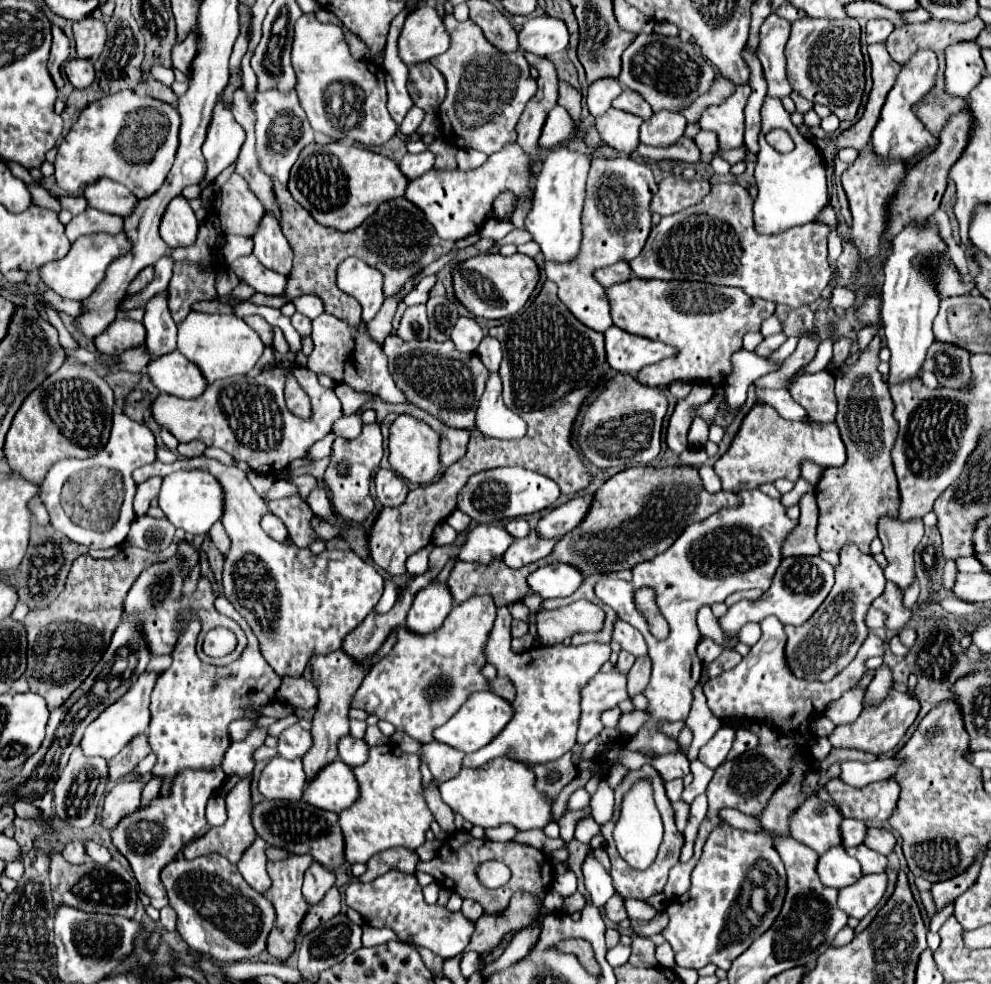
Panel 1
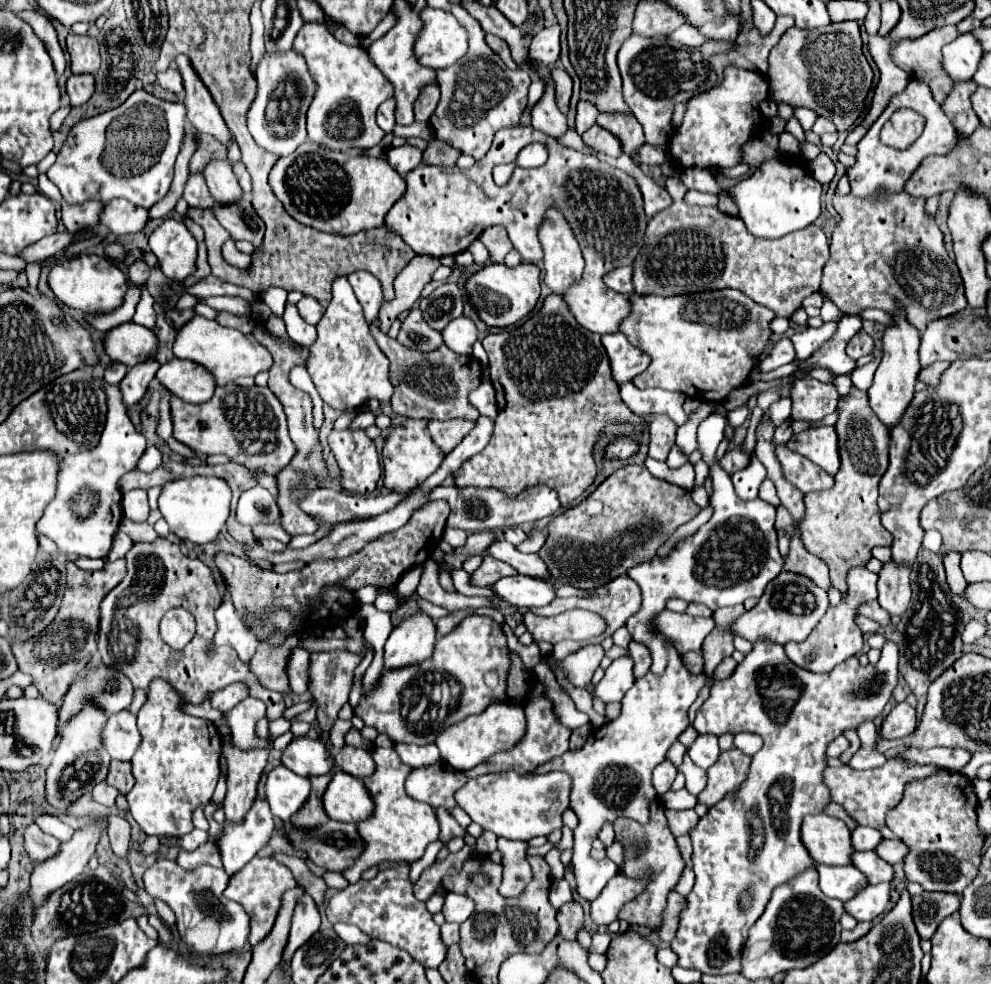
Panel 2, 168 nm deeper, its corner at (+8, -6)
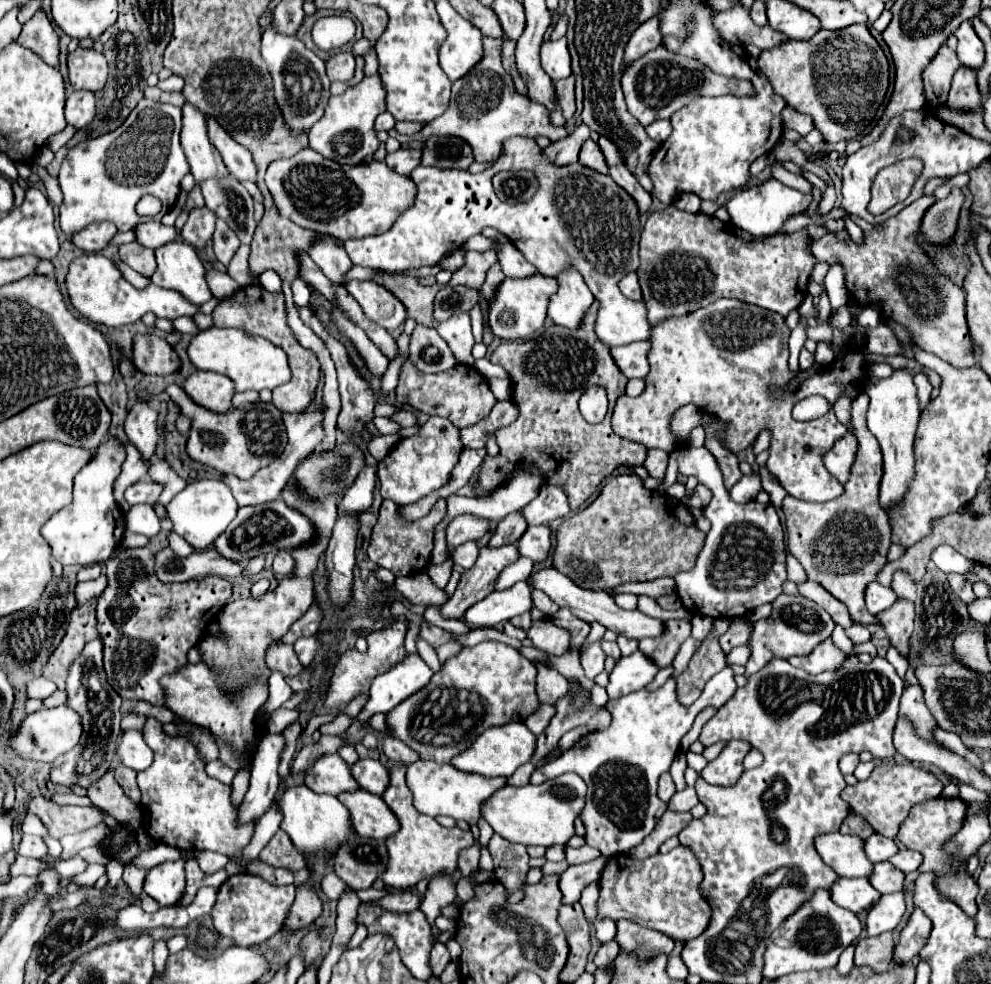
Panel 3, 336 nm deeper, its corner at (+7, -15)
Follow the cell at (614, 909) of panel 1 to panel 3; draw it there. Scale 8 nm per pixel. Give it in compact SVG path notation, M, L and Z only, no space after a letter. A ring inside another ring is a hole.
M682 844L668 854L654 854L648 860L632 860L628 854L616 854L608 858L608 864L598 880L598 912L604 918L626 918L644 928L658 930L672 940L688 942L704 932L712 916L708 900L700 892L700 880L700 862L694 852Z

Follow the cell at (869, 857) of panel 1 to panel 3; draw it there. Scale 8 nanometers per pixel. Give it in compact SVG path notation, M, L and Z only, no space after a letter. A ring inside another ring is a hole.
M890 862L874 864L874 874L870 876L870 884L880 894L900 892L904 888L904 872L900 872L898 868L894 868Z

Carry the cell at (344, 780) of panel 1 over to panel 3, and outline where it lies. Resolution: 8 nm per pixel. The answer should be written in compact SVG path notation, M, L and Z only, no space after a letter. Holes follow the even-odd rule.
M356 790L352 794L340 794L338 800L350 810L358 836L386 840L388 836L396 834L396 830L400 830L400 820L376 794Z

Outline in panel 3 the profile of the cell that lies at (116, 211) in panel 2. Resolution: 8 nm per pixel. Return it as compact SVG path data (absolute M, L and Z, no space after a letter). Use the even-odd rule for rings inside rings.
M156 220L140 224L136 228L136 232L138 232L138 242L144 244L146 248L152 248L152 250L178 240L176 226L164 226L162 222L156 222Z

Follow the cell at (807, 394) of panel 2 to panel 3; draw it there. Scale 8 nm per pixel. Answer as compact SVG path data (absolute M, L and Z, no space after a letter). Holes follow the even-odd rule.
M720 298L712 304L708 304L706 308L700 308L696 312L686 314L686 316L668 318L666 322L652 328L652 336L650 336L652 350L648 354L650 372L646 376L646 390L638 397L628 397L624 394L616 400L614 416L612 416L614 432L626 440L644 444L648 450L660 448L660 450L671 453L677 448L677 439L670 430L672 414L676 408L692 402L702 412L716 416L724 424L718 438L720 438L722 446L734 454L752 446L762 430L770 430L772 438L770 438L770 456L768 456L766 468L774 476L778 476L782 488L788 494L792 494L800 500L808 500L808 502L826 502L826 500L838 498L844 492L844 486L840 482L836 482L830 476L830 472L824 468L822 456L824 456L824 452L828 452L828 448L832 448L832 442L842 438L848 430L846 430L846 426L842 426L838 422L832 408L822 418L816 418L810 422L796 422L796 420L792 420L792 414L790 414L792 406L798 400L812 396L812 394L824 394L830 404L834 404L844 392L848 398L856 398L856 394L862 388L862 380L864 380L864 372L866 372L864 370L866 356L868 354L890 356L890 354L902 352L900 340L896 338L894 330L886 324L884 316L880 316L880 324L874 330L863 328L858 325L856 320L863 307L849 303L846 306L852 316L851 326L864 333L866 344L860 348L848 350L842 357L834 360L827 369L816 370L813 376L808 376L806 380L800 382L796 392L788 392L788 382L792 378L796 378L796 374L792 374L788 368L788 336L790 336L790 330L784 322L784 316L770 312L770 310L764 310L764 308L758 308L758 306L752 306L752 304L744 304L740 300Z

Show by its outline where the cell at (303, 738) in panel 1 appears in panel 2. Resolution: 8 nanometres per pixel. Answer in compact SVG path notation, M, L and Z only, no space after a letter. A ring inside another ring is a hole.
M297 737L297 769L291 771L303 777L311 777L327 773L331 765L333 765L331 753L321 739Z

